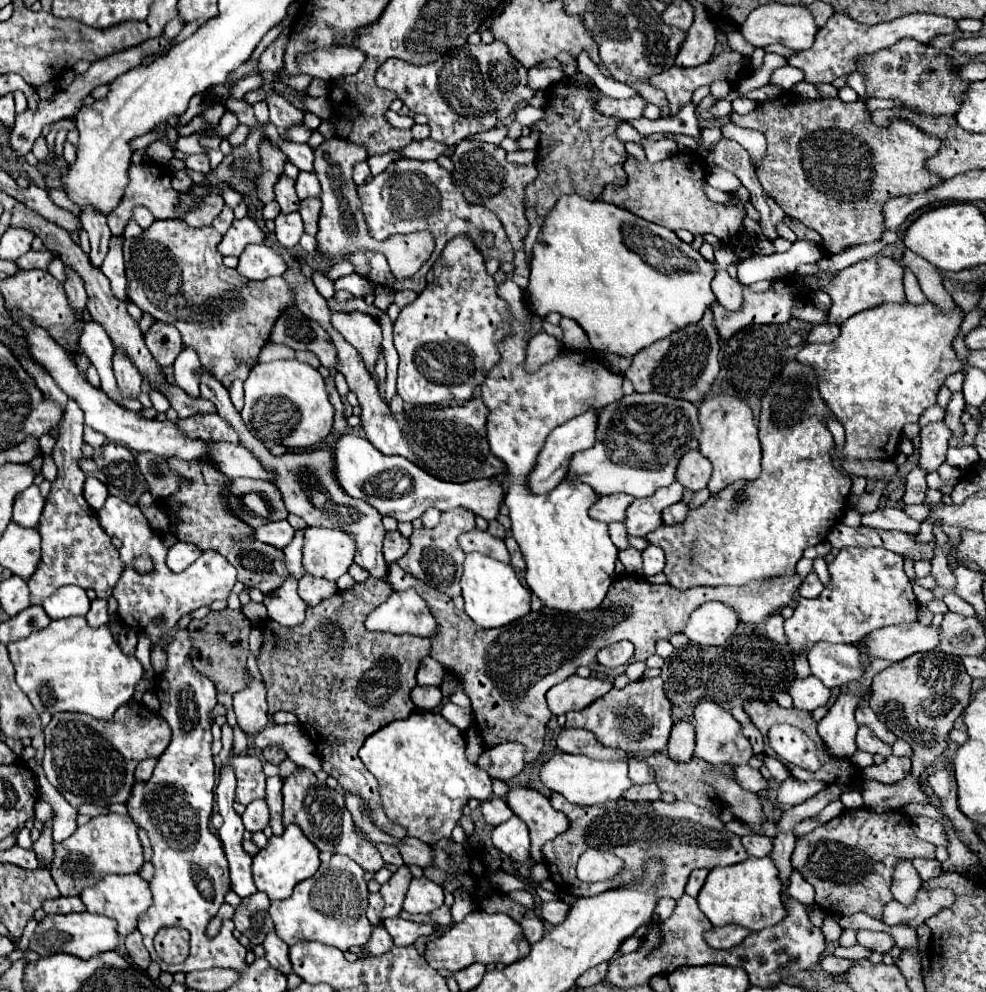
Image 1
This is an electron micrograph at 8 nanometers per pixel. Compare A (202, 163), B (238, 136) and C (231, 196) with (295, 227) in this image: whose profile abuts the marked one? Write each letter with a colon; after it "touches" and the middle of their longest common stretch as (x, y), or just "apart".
A: apart
B: apart
C: apart

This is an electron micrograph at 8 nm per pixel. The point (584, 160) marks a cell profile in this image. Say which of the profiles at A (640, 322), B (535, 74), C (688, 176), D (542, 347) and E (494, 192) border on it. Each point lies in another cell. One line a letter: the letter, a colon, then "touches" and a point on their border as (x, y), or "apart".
A: touches (569, 194)
B: touches (555, 81)
C: touches (616, 184)
D: apart
E: touches (528, 184)

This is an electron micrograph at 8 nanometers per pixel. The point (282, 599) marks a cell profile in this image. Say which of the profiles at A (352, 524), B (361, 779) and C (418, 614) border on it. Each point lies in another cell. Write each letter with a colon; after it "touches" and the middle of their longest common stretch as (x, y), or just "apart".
A: apart
B: touches (286, 626)
C: apart

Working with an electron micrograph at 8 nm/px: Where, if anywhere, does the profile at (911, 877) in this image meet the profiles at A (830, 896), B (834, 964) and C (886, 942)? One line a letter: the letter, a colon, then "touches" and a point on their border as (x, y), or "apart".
A: touches (892, 872)
B: apart
C: apart

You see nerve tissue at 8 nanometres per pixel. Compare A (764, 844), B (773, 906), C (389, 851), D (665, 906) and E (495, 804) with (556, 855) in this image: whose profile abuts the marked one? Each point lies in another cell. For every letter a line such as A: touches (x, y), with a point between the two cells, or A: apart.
A: touches (743, 847)
B: touches (729, 865)
C: apart
D: touches (668, 896)
E: apart

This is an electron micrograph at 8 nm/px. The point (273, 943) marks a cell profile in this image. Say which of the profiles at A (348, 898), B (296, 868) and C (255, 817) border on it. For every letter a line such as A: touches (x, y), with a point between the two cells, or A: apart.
A: touches (281, 938)
B: apart
C: apart

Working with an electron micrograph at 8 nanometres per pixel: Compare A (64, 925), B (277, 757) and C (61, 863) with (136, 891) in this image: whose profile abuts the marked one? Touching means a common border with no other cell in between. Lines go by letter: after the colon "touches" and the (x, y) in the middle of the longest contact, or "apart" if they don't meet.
A: touches (107, 916)
B: apart
C: touches (106, 876)

